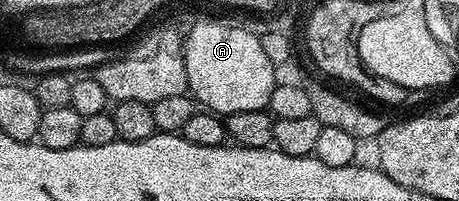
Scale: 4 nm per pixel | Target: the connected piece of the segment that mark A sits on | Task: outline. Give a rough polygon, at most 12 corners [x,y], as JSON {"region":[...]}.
{"region":[[196,23],[188,91],[221,117],[263,111],[278,82],[257,32]]}

